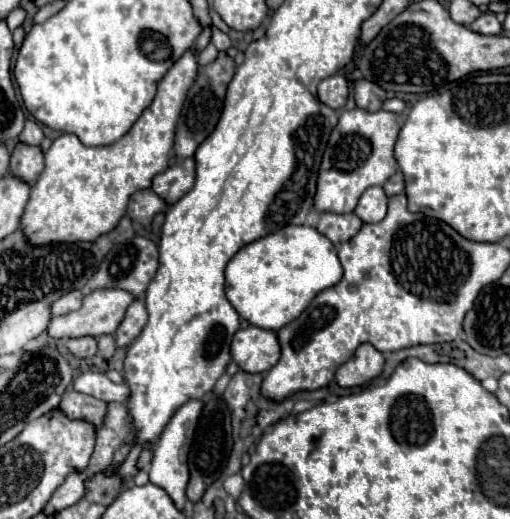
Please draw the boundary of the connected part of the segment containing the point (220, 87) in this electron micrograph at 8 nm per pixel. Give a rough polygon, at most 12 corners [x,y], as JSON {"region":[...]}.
{"region":[[236,64],[200,68],[176,126],[176,156],[194,156],[222,114]]}

